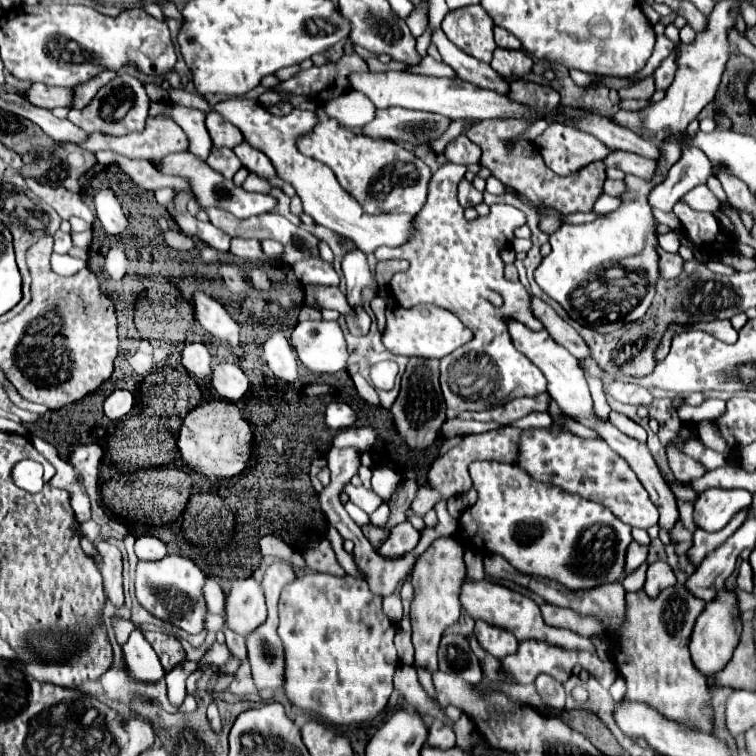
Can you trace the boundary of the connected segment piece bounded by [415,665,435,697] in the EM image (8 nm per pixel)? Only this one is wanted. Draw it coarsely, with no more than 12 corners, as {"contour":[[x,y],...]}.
{"contour":[[417,667],[419,683],[429,693],[435,697],[435,689],[431,683],[431,673],[423,667]]}

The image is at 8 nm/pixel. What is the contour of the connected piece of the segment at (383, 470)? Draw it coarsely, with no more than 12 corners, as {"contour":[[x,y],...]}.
{"contour":[[377,465],[371,479],[373,491],[385,501],[395,493],[401,473]]}

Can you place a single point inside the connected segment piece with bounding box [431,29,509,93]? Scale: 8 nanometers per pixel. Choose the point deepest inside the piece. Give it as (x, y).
(465, 67)

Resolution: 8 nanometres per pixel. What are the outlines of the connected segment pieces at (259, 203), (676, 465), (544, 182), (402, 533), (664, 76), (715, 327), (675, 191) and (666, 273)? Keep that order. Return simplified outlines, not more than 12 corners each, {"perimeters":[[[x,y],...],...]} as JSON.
{"perimeters":[[[193,155],[165,157],[161,173],[191,181],[199,203],[239,219],[275,207],[271,195],[247,193]],[[667,451],[671,471],[679,483],[689,483],[707,469],[689,459]],[[481,121],[467,137],[481,165],[539,211],[555,233],[561,215],[589,213],[603,193],[605,163],[559,177],[535,145],[527,123]],[[401,523],[377,549],[401,557],[419,543],[419,531]],[[677,51],[655,71],[657,89],[667,89],[677,71]],[[729,321],[693,323],[719,341],[737,341],[737,331]],[[683,151],[667,179],[649,193],[653,209],[671,211],[707,183],[709,159]],[[659,253],[659,275],[673,279],[683,271],[679,253]]]}

